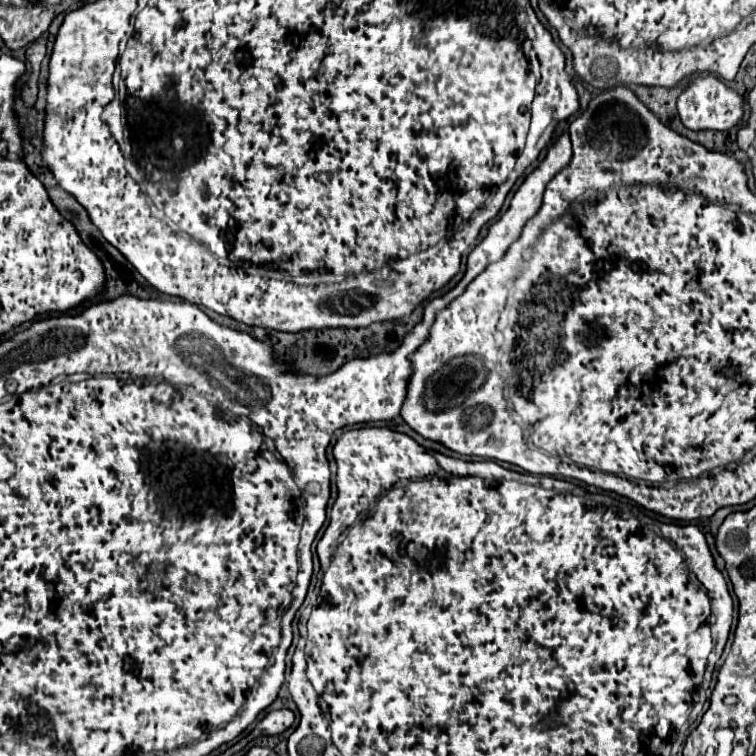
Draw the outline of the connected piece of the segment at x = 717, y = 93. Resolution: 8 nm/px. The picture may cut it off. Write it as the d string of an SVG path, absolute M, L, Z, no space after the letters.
M698 76L690 80L688 88L678 96L678 114L690 130L730 130L744 116L744 96L728 88L716 76Z

